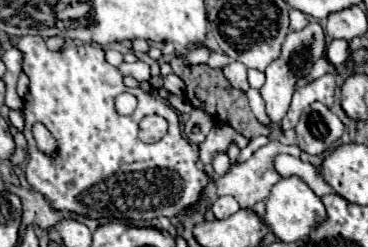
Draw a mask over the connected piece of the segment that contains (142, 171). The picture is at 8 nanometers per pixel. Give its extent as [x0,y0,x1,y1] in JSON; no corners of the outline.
[18,36,208,222]

